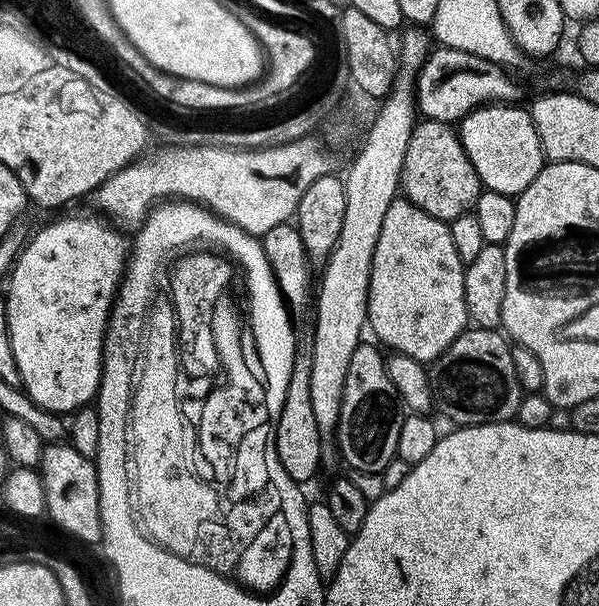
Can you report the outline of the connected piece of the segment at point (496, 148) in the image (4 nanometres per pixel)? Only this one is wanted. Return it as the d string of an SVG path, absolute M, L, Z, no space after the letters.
M514 103L483 105L481 109L473 109L467 117L462 118L456 129L483 186L513 198L526 190L528 183L536 179L544 164L540 135L536 131L534 120L525 108L517 109L518 107Z

